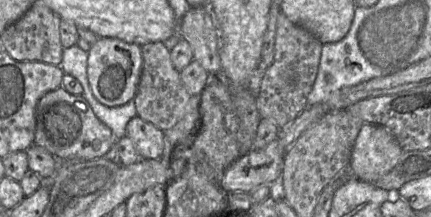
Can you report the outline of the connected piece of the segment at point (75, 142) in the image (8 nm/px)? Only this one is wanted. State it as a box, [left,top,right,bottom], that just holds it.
[34,86,113,160]

